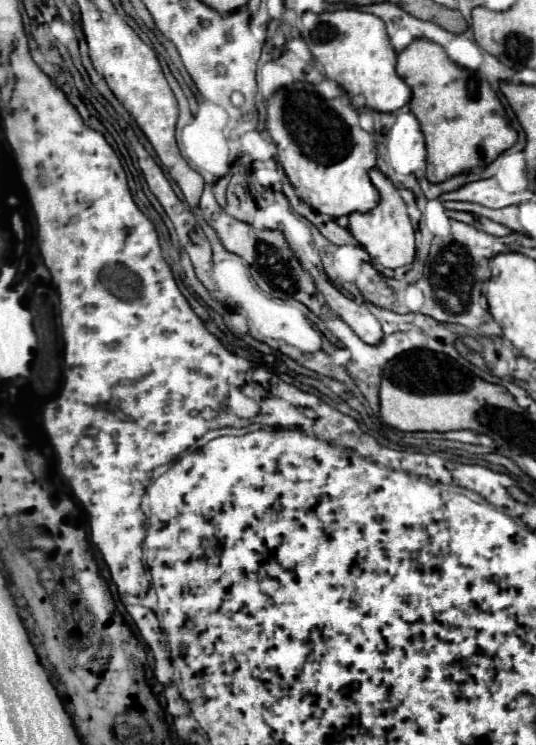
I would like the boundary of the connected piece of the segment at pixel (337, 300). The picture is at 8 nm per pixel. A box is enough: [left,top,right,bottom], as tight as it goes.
[306,266,382,344]

